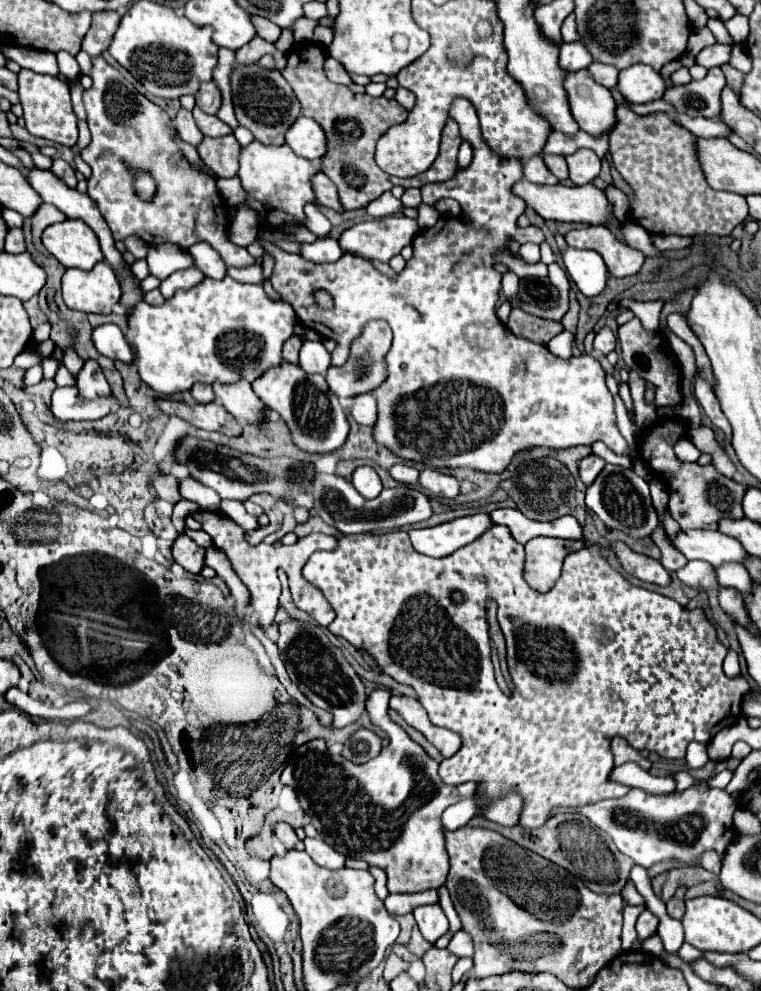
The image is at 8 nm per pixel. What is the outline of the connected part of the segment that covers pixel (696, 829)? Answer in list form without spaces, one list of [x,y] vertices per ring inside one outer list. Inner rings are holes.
[[[705,781],[683,793],[649,795],[641,789],[631,789],[619,799],[603,799],[593,805],[581,805],[575,813],[587,817],[595,827],[605,831],[617,845],[617,849],[629,855],[637,865],[649,869],[663,859],[677,859],[693,863],[701,853],[715,849],[725,853],[733,841],[733,813],[737,803],[721,789],[707,789]]]

